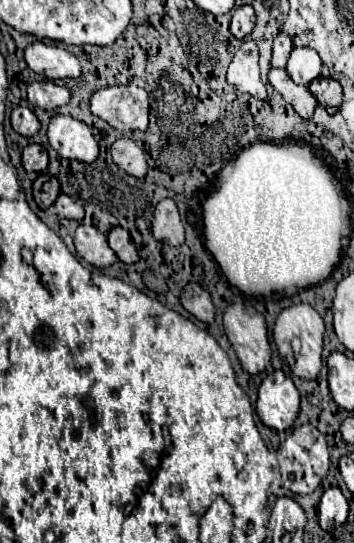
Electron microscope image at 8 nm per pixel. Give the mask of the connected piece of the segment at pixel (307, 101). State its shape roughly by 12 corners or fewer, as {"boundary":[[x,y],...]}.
{"boundary":[[271,69],[269,83],[303,117],[311,119],[317,99],[285,69]]}

